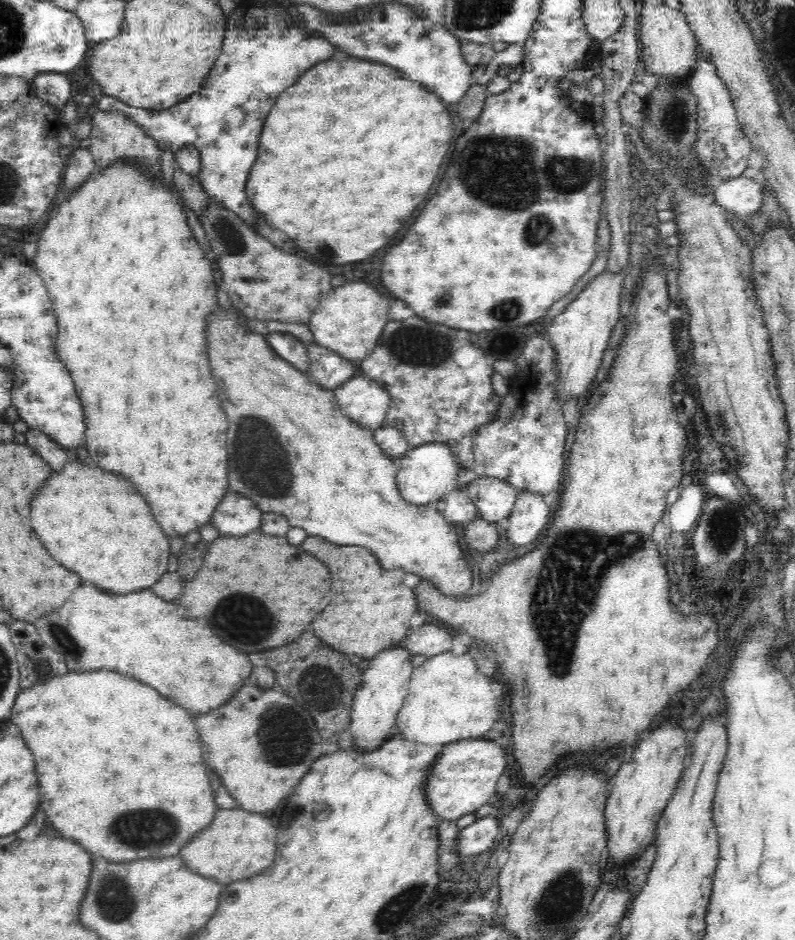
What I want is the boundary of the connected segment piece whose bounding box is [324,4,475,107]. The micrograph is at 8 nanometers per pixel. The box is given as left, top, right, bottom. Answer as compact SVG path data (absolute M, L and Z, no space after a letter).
M395 4L376 8L370 12L372 18L366 24L354 28L330 28L324 34L332 44L340 44L345 52L352 52L358 58L374 63L388 64L398 68L404 78L423 84L432 94L435 94L446 106L456 105L466 96L466 92L475 84L472 73L474 68L464 62L460 52L460 43L447 32L443 23L423 21L421 25L413 14Z

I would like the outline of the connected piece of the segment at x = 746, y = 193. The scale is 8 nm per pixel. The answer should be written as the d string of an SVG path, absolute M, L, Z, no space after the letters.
M738 178L718 184L712 194L715 202L737 215L750 218L758 216L764 208L765 181L760 178Z

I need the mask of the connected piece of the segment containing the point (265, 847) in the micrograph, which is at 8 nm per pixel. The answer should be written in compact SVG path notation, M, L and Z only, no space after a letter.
M216 810L212 822L194 834L184 848L180 848L180 856L192 872L212 876L220 884L230 884L236 878L254 876L272 864L276 852L276 832L274 820L264 814L246 810Z

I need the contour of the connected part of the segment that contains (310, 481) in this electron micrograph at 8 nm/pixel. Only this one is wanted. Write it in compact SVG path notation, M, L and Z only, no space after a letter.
M216 304L214 310L210 310L204 318L204 340L206 340L206 348L208 348L208 360L210 360L210 368L212 368L212 376L218 388L218 396L220 396L220 406L226 412L226 420L228 420L228 456L238 456L236 462L232 460L230 466L230 486L232 490L243 493L244 496L251 497L258 503L258 507L263 513L276 513L285 516L290 520L290 526L298 526L304 528L310 536L320 536L320 538L328 538L334 544L340 546L364 546L370 549L377 557L380 563L386 568L394 568L394 566L402 566L406 570L414 570L418 572L418 576L425 578L425 583L434 581L442 592L448 595L460 595L470 589L472 583L472 573L468 563L462 559L456 530L442 516L439 503L426 504L423 507L413 507L406 504L400 498L397 491L396 473L397 465L390 460L380 450L378 443L374 440L373 431L366 430L360 425L351 421L344 413L339 410L339 406L335 394L320 389L320 386L314 384L306 375L294 365L290 364L286 359L282 358L268 343L265 334L260 334L256 330L250 328L250 322L244 314L244 311L238 307L226 308L222 304Z

